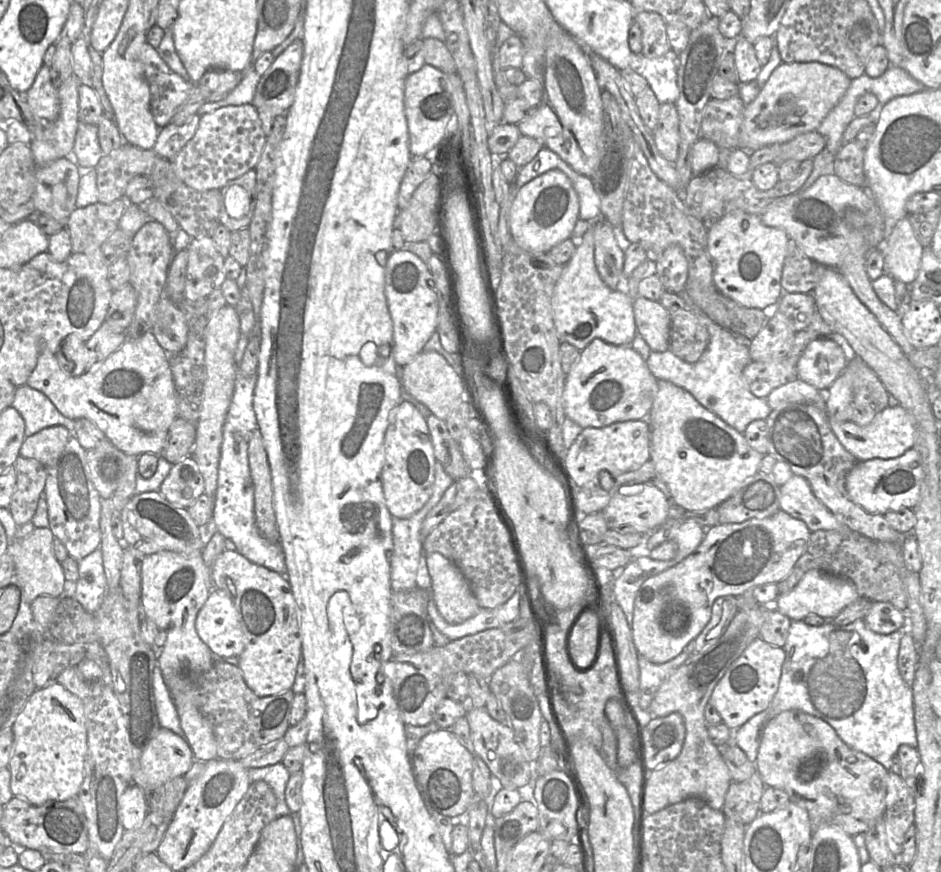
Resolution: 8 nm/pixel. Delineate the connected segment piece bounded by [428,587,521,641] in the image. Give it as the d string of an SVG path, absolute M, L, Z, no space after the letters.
M519 587L504 604L496 608L480 608L474 616L459 624L446 622L432 600L428 604L428 614L434 626L452 641L516 620L520 616L520 600L521 589Z

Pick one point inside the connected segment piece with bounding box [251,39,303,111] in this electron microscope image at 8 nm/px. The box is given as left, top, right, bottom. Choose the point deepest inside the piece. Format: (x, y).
(276, 88)

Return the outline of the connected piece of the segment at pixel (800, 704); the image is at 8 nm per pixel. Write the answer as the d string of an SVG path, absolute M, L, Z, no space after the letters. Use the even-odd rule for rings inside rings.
M862 619L844 626L832 622L814 626L806 624L803 620L792 621L783 646L786 656L778 690L766 710L733 730L734 744L755 763L768 722L783 711L796 709L826 721L849 747L868 755L888 771L891 770L900 746L917 746L913 693L901 677L897 663L900 641L904 634L901 629L890 634L875 633Z

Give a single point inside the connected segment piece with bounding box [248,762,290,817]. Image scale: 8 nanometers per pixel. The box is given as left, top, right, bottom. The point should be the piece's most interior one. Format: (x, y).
(276, 776)

